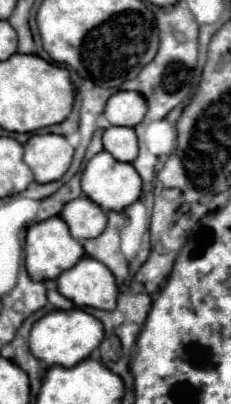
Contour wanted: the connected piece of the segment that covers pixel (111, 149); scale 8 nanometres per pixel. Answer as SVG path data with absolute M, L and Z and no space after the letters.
M111 126L103 132L103 148L119 162L133 162L137 158L137 136L133 128Z

